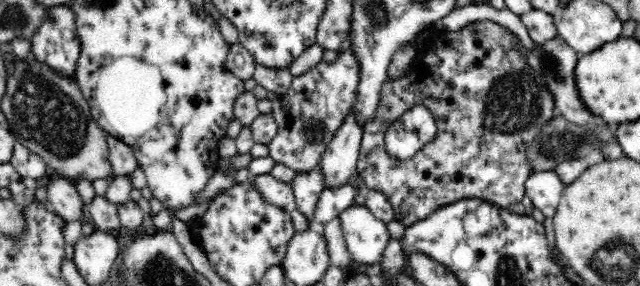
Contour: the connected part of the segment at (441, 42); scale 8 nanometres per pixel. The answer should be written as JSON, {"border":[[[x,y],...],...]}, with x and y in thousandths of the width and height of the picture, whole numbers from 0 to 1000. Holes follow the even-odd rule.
{"border":[[[767,70],[742,73],[730,84],[714,112],[686,108],[675,126],[675,157],[652,182],[645,217],[642,217],[638,245],[631,248],[630,262],[620,273],[609,273],[598,290],[595,322],[592,329],[592,364],[586,378],[586,409],[569,441],[569,465],[566,476],[566,507],[563,517],[563,542],[556,573],[556,601],[567,626],[573,657],[583,657],[592,671],[598,671],[608,696],[608,706],[616,727],[616,769],[633,787],[634,794],[645,783],[648,773],[667,762],[680,731],[695,724],[698,713],[709,710],[713,699],[723,696],[745,696],[756,692],[763,710],[775,713],[783,727],[795,731],[803,713],[814,706],[817,685],[822,678],[819,643],[833,601],[828,577],[823,521],[828,503],[842,472],[844,451],[861,427],[870,406],[866,367],[864,325],[834,266],[833,245],[827,234],[825,203],[822,199],[820,168],[809,140],[809,126],[798,108],[789,101],[784,87]],[[647,371],[661,371],[678,406],[683,441],[683,476],[658,510],[658,524],[652,524],[642,552],[627,559],[611,545],[602,503],[602,458],[608,455],[608,441],[614,441],[614,427],[620,427],[628,399],[642,385]]]}

